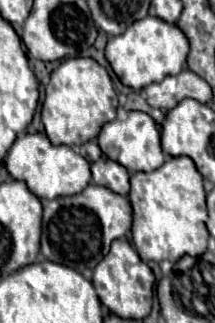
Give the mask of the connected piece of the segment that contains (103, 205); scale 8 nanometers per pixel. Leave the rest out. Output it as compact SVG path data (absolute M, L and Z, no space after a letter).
M90 183L82 193L44 201L42 219L42 255L52 263L62 263L70 269L94 269L110 251L110 243L130 231L132 207L122 195L106 191Z

